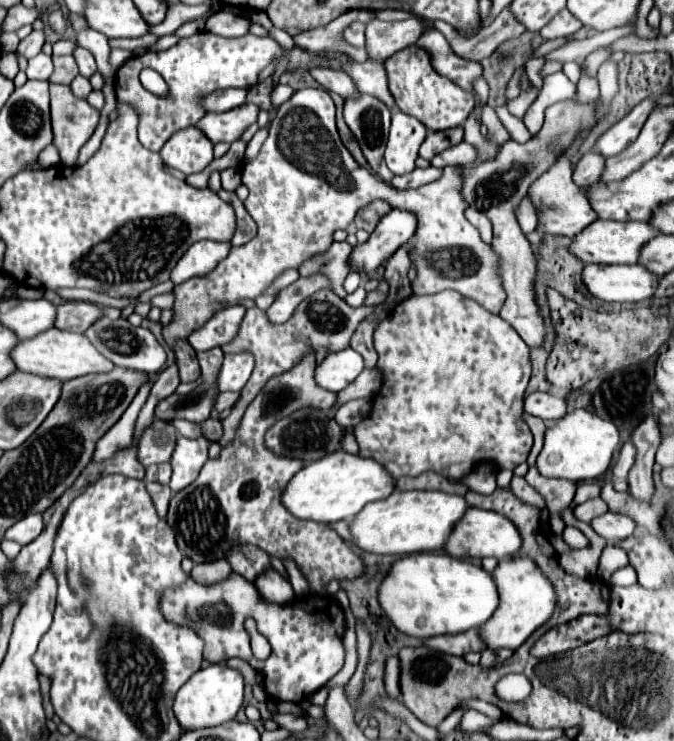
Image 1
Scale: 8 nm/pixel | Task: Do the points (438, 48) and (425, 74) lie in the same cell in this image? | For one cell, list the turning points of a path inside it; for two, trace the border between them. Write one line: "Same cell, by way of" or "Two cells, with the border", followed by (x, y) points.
Two cells, with the border (416, 44), (428, 51), (435, 71), (458, 83), (463, 89), (474, 93)

